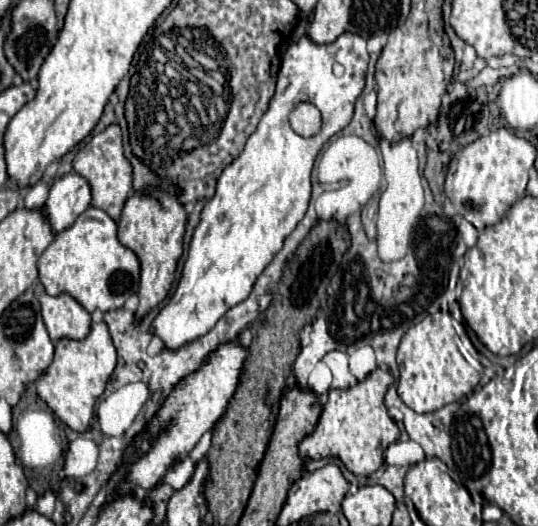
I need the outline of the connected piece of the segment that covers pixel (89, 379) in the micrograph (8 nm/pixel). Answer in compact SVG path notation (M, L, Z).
M94 322L92 324L92 330L90 334L76 342L76 340L60 340L56 344L56 352L54 352L54 360L52 364L46 368L46 374L36 382L36 390L38 390L38 396L48 404L48 408L66 424L70 426L72 430L76 432L88 432L90 430L90 422L94 418L94 404L96 400L102 396L106 384L108 384L108 378L112 374L112 370L116 368L116 362L118 362L118 356L116 356L116 348L112 344L112 338L108 334L108 328L104 322Z

